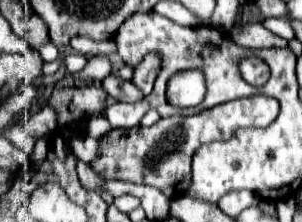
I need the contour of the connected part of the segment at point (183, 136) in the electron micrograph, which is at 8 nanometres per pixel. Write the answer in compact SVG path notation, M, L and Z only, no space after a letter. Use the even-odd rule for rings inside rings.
M258 94L252 98L224 102L192 116L160 118L150 128L134 126L128 130L122 130L122 128L110 130L106 136L98 140L100 142L98 158L90 162L90 168L96 174L100 174L104 180L126 180L134 184L150 184L150 186L156 186L166 198L176 200L176 198L182 198L184 190L190 188L192 156L202 144L208 144L214 140L228 140L236 128L246 128L246 126L264 128L276 120L278 112L280 112L278 100Z

